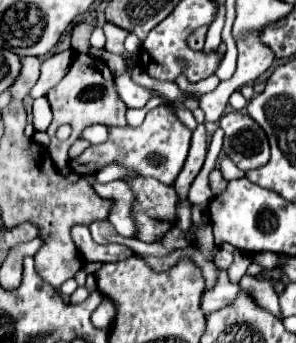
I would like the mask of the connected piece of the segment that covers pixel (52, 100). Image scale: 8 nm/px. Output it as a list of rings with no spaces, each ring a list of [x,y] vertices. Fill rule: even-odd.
[[[79,54],[73,58],[69,72],[65,74],[65,78],[53,86],[47,94],[47,100],[51,104],[53,119],[47,134],[51,138],[51,144],[47,146],[53,162],[57,168],[67,168],[69,166],[69,148],[75,140],[79,140],[81,132],[93,124],[105,124],[105,126],[127,126],[127,106],[125,102],[119,98],[117,88],[115,88],[115,78],[111,74],[111,70],[107,68],[107,64],[99,58],[93,58],[91,54]],[[61,124],[69,124],[73,128],[71,138],[65,142],[59,142],[55,138],[55,130]]]

